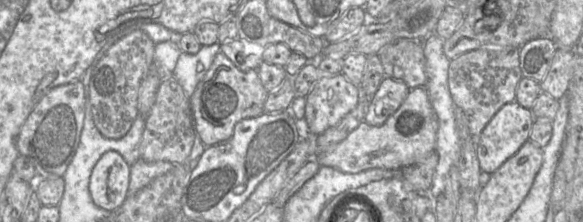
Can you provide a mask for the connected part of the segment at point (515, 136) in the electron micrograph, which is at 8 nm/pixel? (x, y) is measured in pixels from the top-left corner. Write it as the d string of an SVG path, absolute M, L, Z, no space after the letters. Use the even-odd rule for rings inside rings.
M517 101L505 104L489 121L476 138L476 154L482 171L494 173L510 157L529 140L532 126L535 122L530 109L522 107Z

